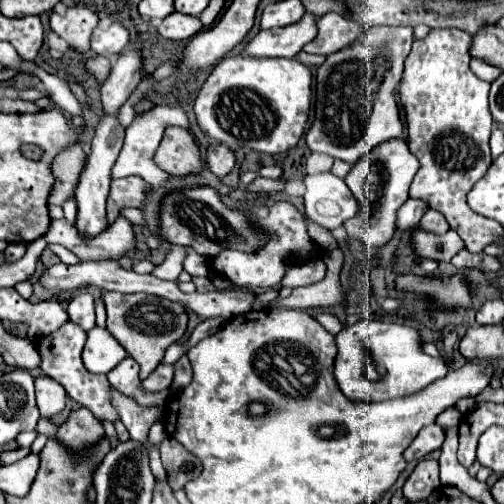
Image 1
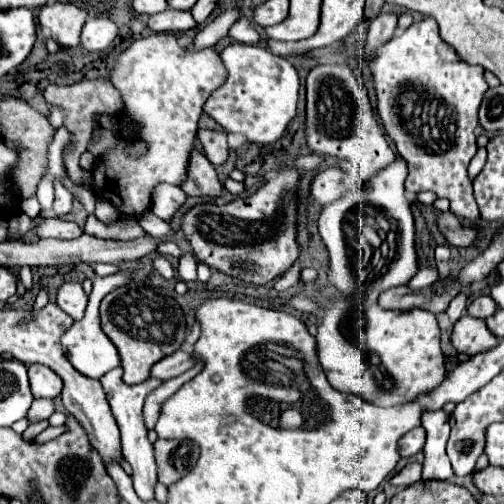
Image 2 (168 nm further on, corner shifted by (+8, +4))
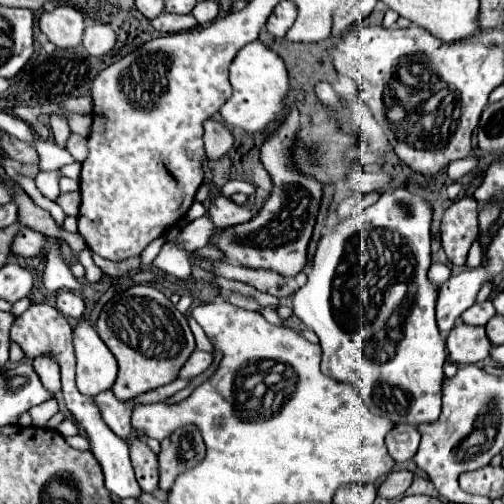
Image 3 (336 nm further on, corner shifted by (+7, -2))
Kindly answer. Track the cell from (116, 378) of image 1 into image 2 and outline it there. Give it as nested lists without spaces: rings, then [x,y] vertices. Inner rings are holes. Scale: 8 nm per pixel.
[[[116,367],[112,369],[108,375],[102,375],[100,377],[100,383],[106,391],[106,397],[108,397],[108,403],[112,407],[112,413],[116,417],[116,423],[120,427],[120,435],[122,435],[122,453],[124,457],[131,465],[133,469],[132,481],[133,487],[136,489],[136,495],[142,499],[142,501],[152,501],[154,499],[154,485],[158,481],[158,475],[156,475],[156,462],[154,453],[152,453],[152,443],[148,441],[146,433],[146,425],[142,421],[142,405],[144,405],[144,399],[150,391],[154,391],[160,381],[158,379],[148,379],[140,385],[126,385],[122,381],[122,369]]]

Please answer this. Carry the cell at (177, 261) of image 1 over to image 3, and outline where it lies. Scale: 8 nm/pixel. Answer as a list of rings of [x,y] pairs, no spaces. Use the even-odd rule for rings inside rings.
[[[87,319],[75,327],[73,343],[77,355],[77,389],[89,397],[111,389],[117,377],[117,361]]]

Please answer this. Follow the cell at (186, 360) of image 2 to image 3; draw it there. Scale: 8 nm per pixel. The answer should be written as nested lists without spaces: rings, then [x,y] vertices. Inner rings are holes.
[[[195,349],[193,355],[189,357],[189,361],[185,363],[185,367],[179,371],[179,377],[181,377],[181,379],[197,377],[197,375],[201,375],[203,371],[207,371],[207,369],[211,367],[211,363],[213,363],[213,353]]]

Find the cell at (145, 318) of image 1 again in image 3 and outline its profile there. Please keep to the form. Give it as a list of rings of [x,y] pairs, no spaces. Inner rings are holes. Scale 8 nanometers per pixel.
[[[135,285],[127,291],[123,291],[123,293],[117,293],[103,307],[103,311],[99,315],[99,321],[97,321],[97,333],[119,363],[119,375],[117,375],[117,381],[113,385],[113,393],[121,401],[135,399],[137,395],[143,395],[147,391],[153,391],[161,385],[167,385],[167,383],[175,381],[179,377],[177,371],[181,371],[181,367],[185,365],[189,355],[195,351],[195,337],[193,337],[193,333],[187,325],[185,315],[179,313],[177,307],[155,287]]]

